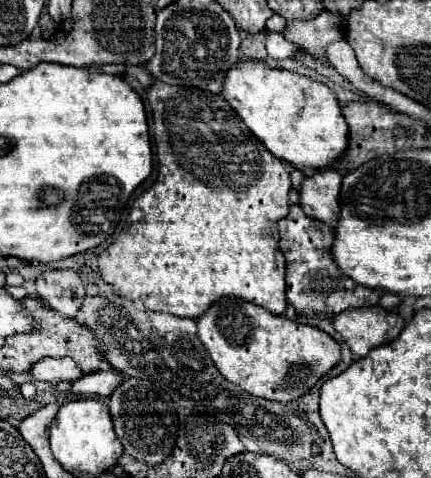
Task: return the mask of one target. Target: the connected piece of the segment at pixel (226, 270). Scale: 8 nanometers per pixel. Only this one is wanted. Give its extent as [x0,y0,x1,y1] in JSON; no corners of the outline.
[99,80,291,318]

